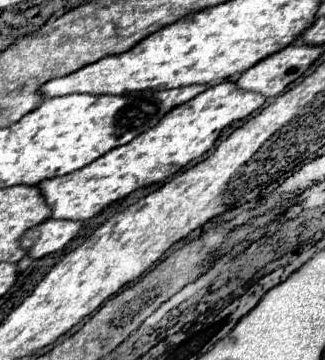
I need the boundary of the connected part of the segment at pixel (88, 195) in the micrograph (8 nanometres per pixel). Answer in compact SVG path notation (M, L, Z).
M222 81L218 85L208 87L202 95L174 107L170 115L164 115L150 131L134 137L130 143L108 151L98 159L98 163L90 163L82 171L74 171L74 175L46 179L38 185L40 193L44 195L52 219L70 219L70 221L86 221L102 211L112 201L126 197L128 193L146 187L150 183L158 183L180 171L186 163L204 155L214 141L218 139L220 131L234 121L248 117L256 111L266 99L258 93L242 91L232 81Z

